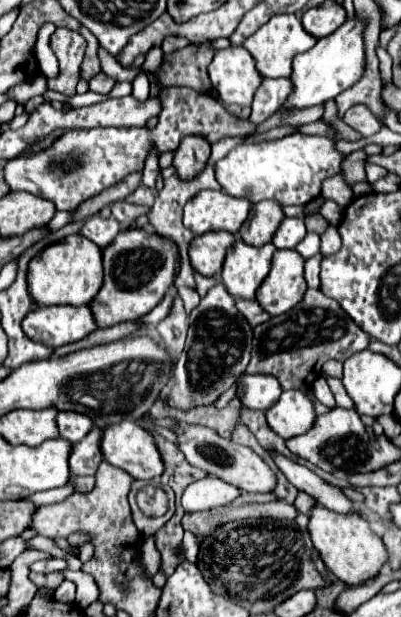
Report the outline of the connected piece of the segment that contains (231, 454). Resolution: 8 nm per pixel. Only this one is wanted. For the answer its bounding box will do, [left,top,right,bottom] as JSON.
[172,423,276,493]

